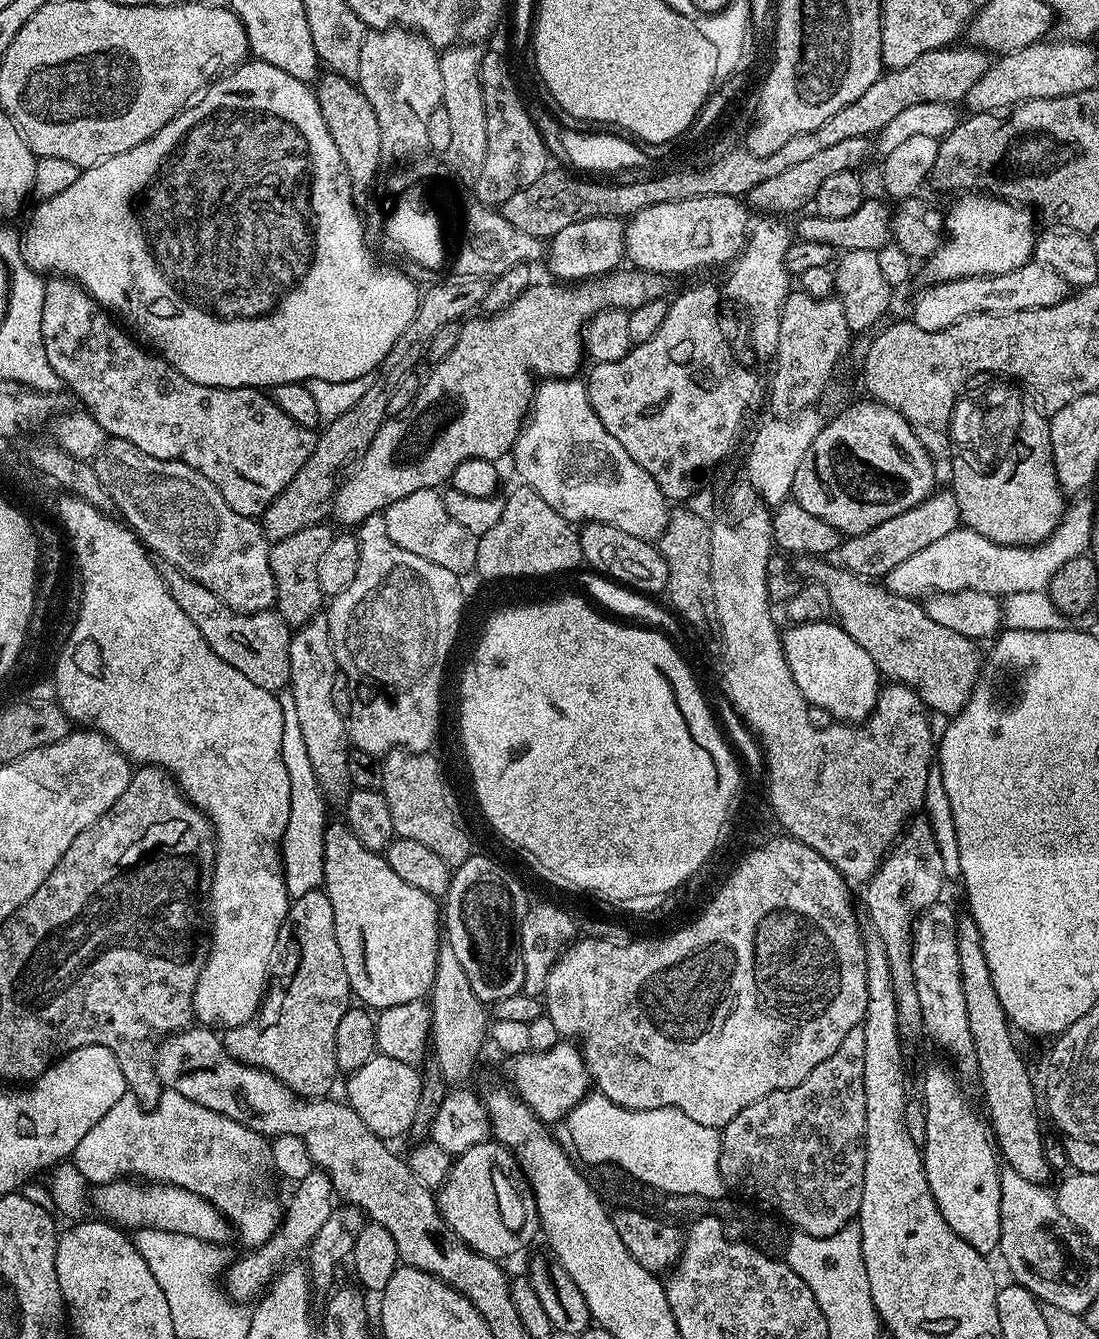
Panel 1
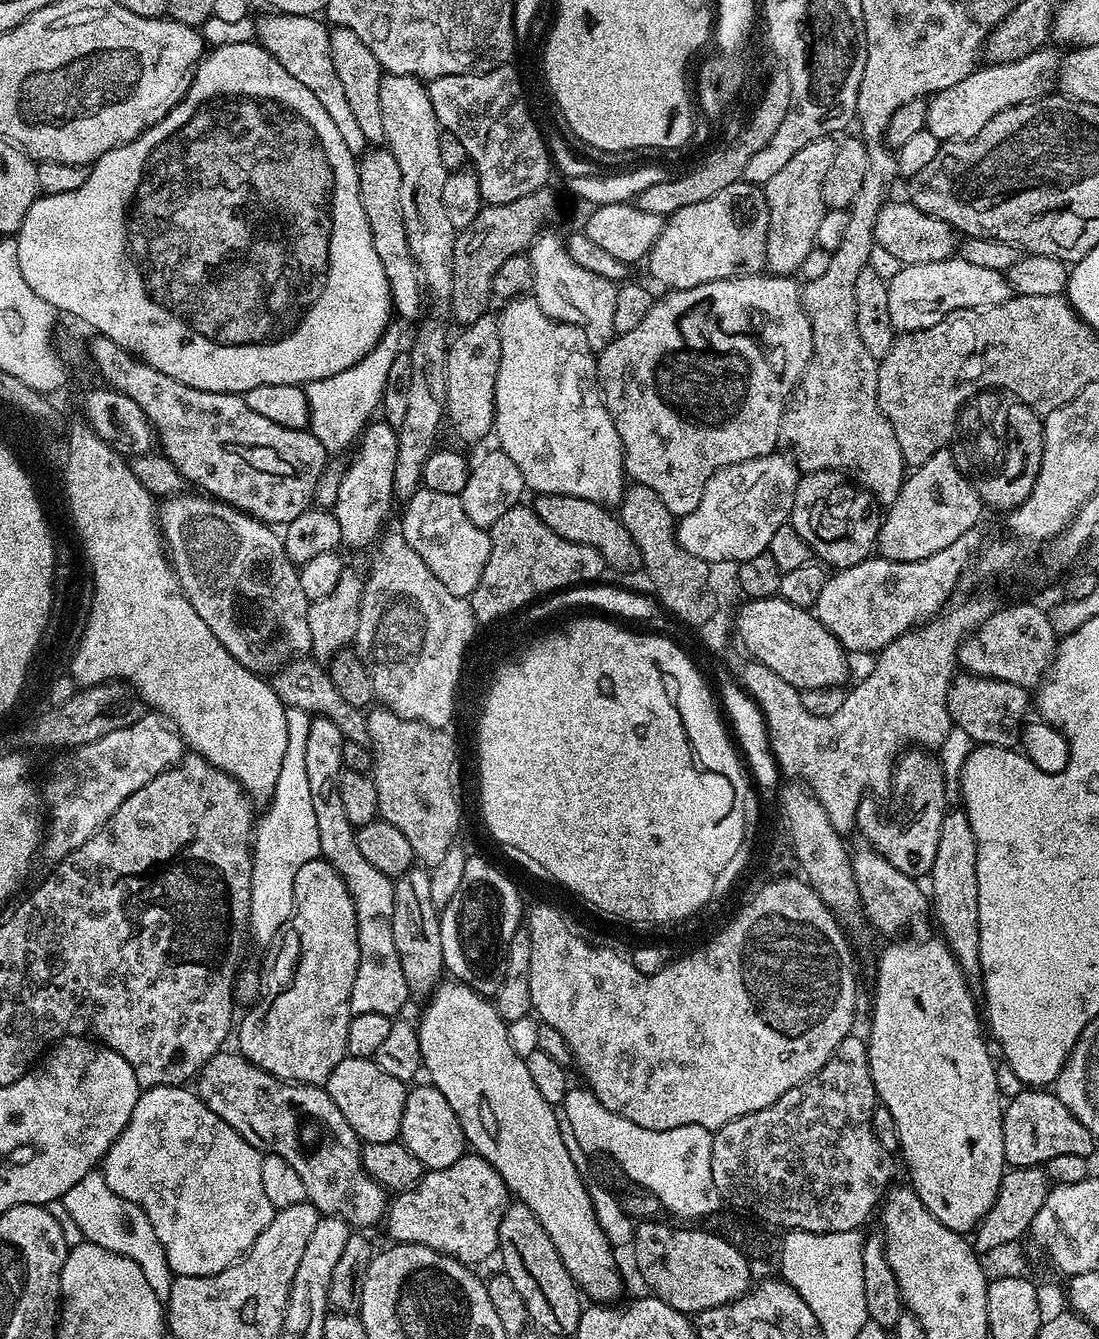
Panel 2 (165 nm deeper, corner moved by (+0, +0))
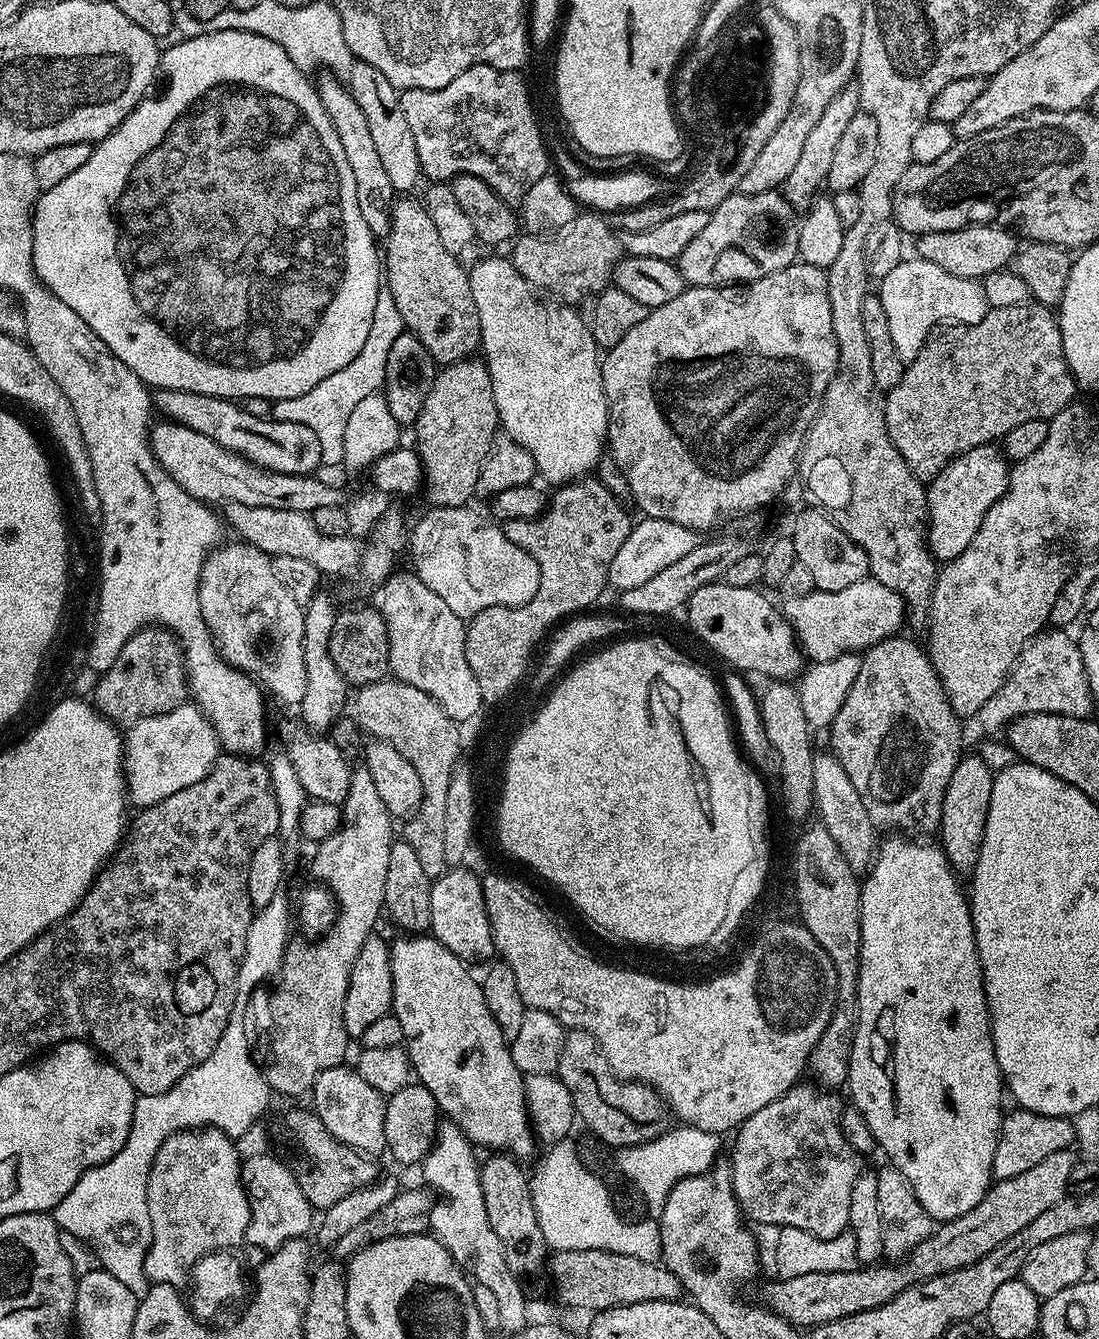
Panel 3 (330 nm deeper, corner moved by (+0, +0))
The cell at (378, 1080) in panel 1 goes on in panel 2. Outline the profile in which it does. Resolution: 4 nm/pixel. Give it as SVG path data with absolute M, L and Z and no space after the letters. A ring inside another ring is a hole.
M345 1056L342 1062L338 1062L338 1066L334 1066L334 1074L330 1074L326 1087L330 1098L334 1098L334 1106L342 1110L342 1118L350 1122L354 1134L364 1144L390 1142L399 1137L402 1109L406 1106L409 1085L386 1074L386 1070L382 1070L375 1059L367 1056Z

